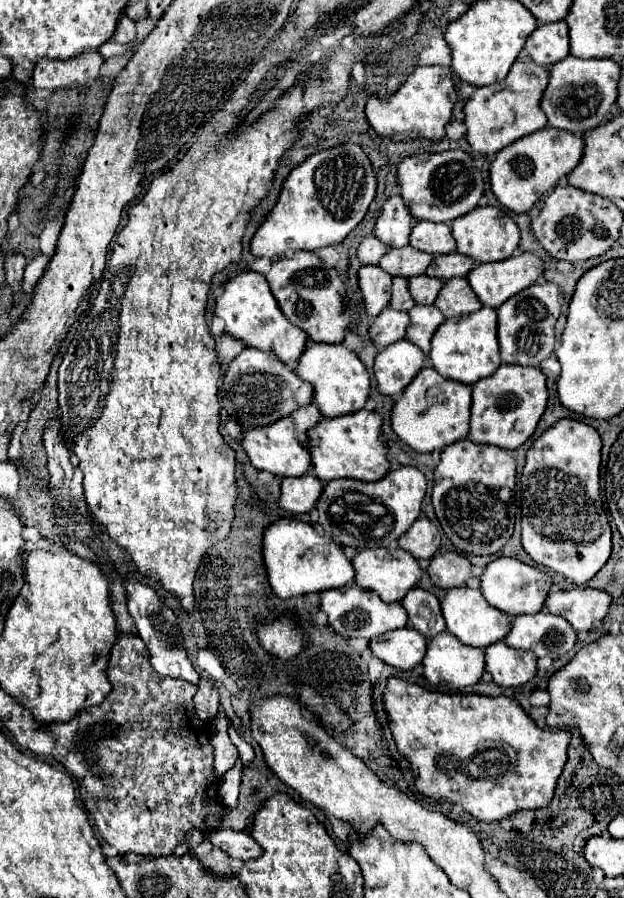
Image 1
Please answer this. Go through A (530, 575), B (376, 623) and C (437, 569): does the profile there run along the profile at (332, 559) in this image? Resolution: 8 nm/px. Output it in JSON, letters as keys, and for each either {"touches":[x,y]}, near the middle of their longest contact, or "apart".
{"A":"apart","B":{"touches":[336,587]},"C":"apart"}

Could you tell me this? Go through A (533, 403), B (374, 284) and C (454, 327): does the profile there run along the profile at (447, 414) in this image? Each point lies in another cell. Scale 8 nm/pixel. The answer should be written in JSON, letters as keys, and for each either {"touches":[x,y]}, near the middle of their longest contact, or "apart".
{"A":{"touches":[470,410]},"B":"apart","C":{"touches":[450,378]}}

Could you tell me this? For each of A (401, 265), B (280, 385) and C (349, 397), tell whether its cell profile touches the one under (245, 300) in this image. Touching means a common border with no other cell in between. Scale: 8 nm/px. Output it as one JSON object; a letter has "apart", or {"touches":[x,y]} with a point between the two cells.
{"A":"apart","B":{"touches":[272,352]},"C":{"touches":[302,353]}}

